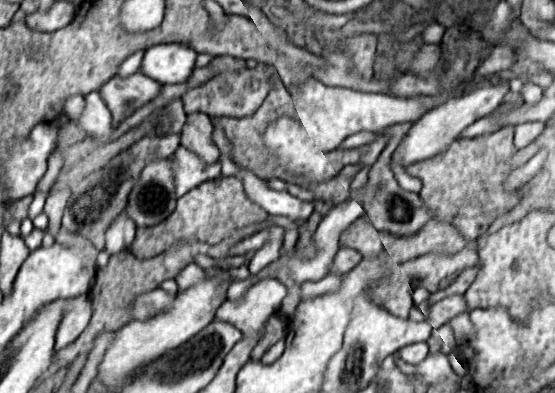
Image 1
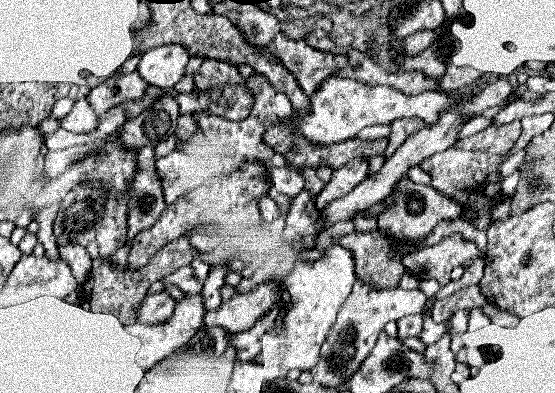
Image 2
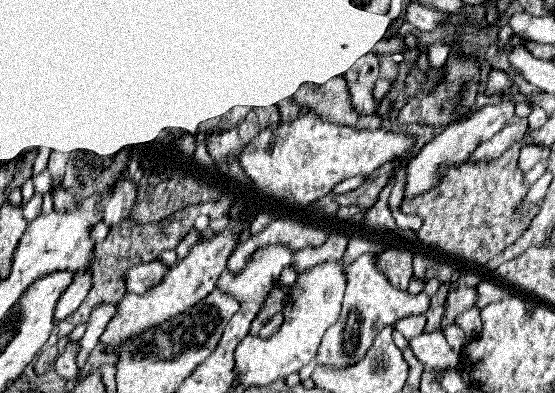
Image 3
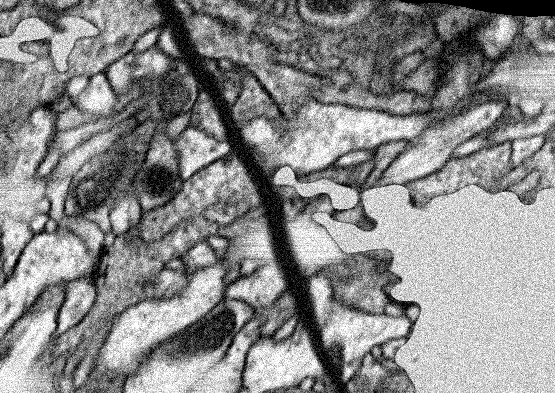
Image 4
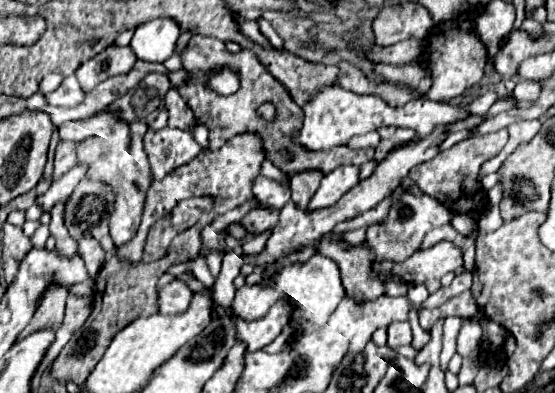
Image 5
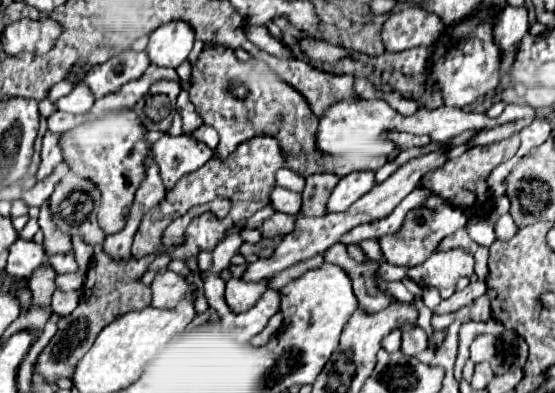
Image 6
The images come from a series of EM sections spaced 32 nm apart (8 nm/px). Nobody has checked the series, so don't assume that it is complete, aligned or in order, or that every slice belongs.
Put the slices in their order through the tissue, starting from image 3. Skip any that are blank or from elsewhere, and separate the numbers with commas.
3, 1, 4, 2, 5, 6

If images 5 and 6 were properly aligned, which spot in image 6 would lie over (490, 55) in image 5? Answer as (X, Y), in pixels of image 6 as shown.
(502, 62)

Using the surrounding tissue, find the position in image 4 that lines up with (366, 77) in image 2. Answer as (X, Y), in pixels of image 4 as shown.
(353, 99)

